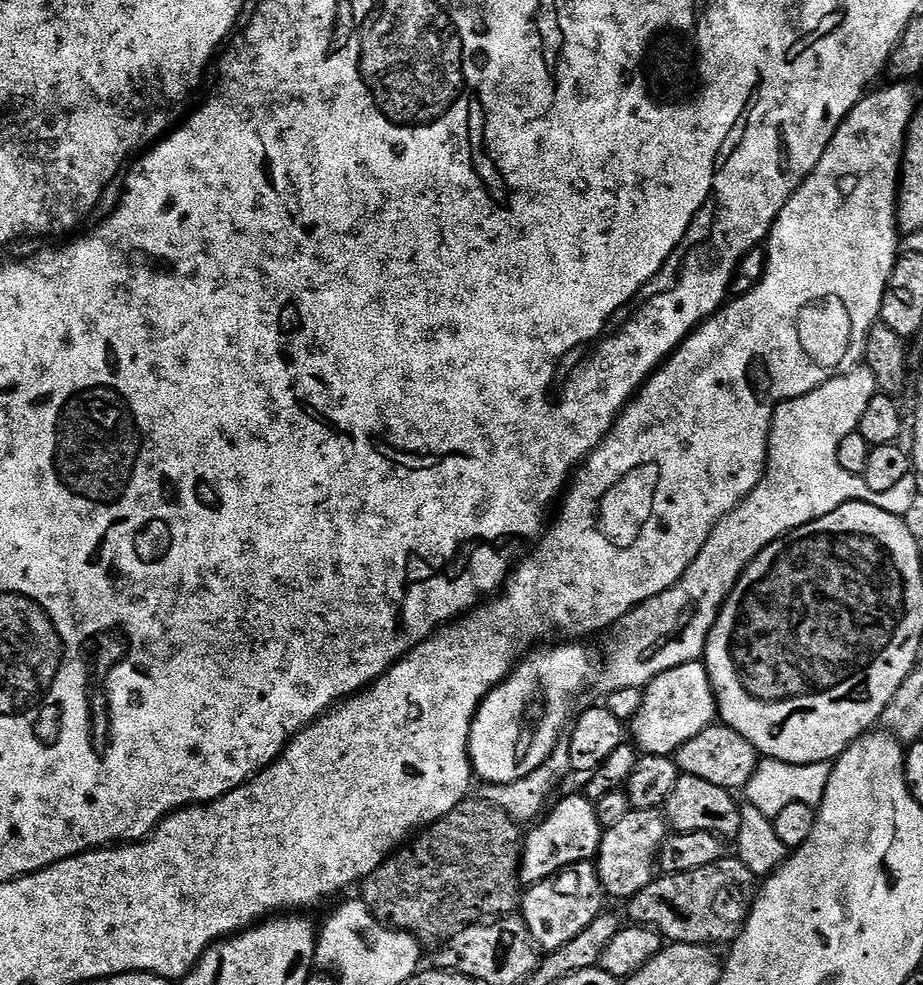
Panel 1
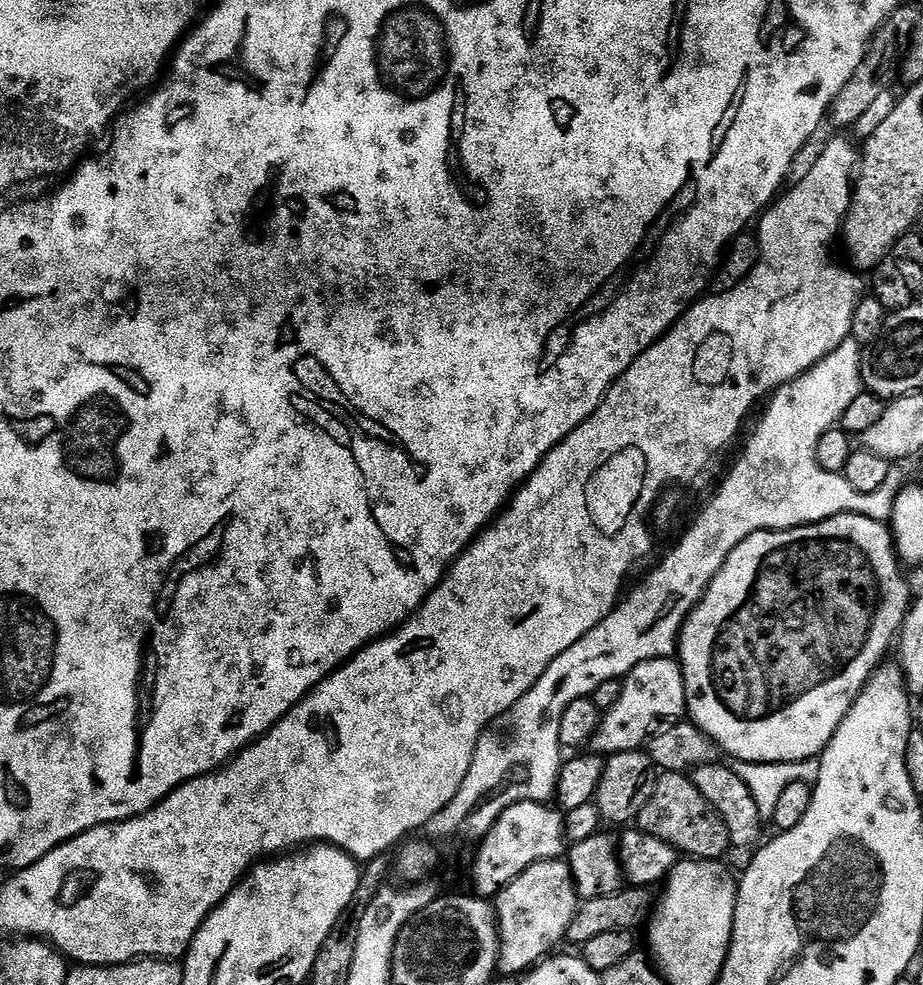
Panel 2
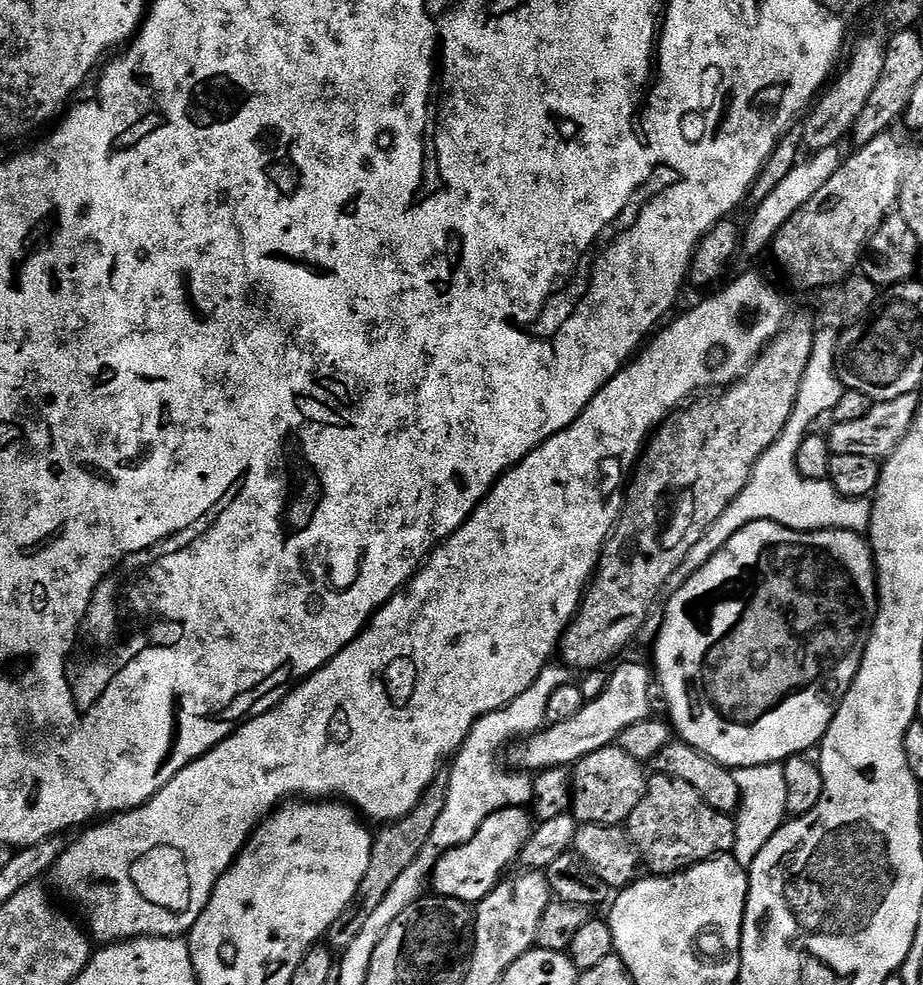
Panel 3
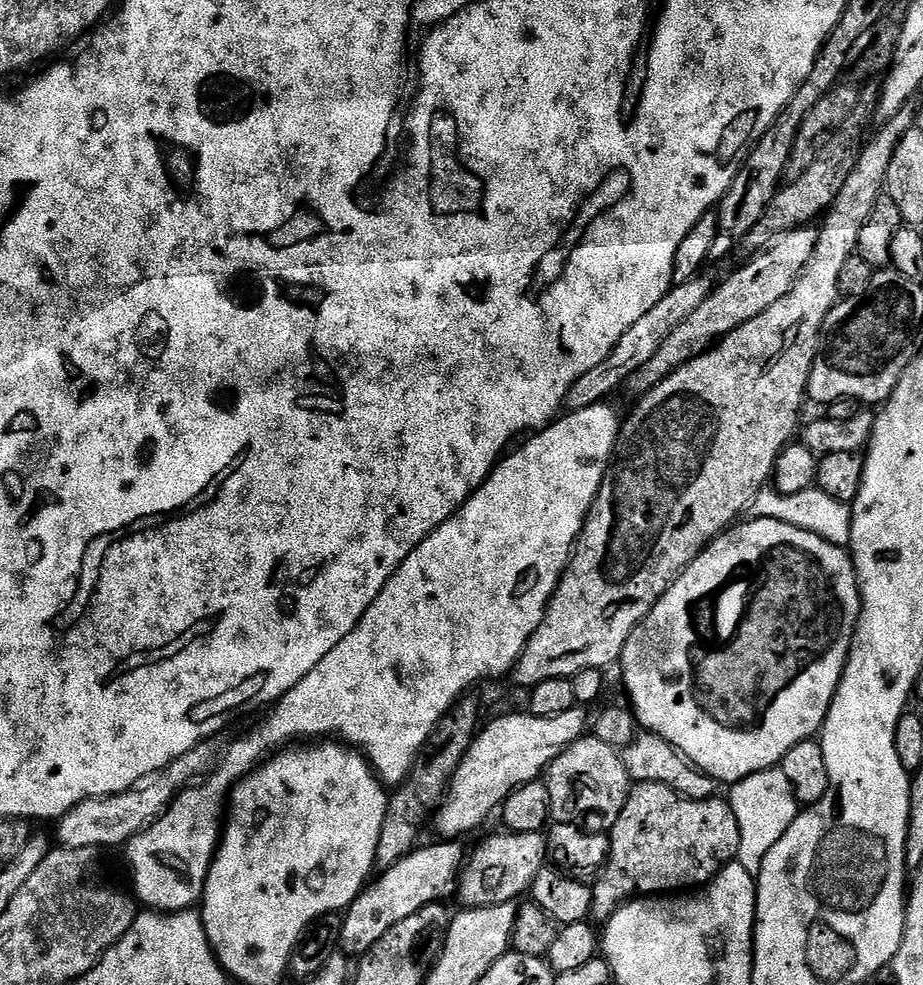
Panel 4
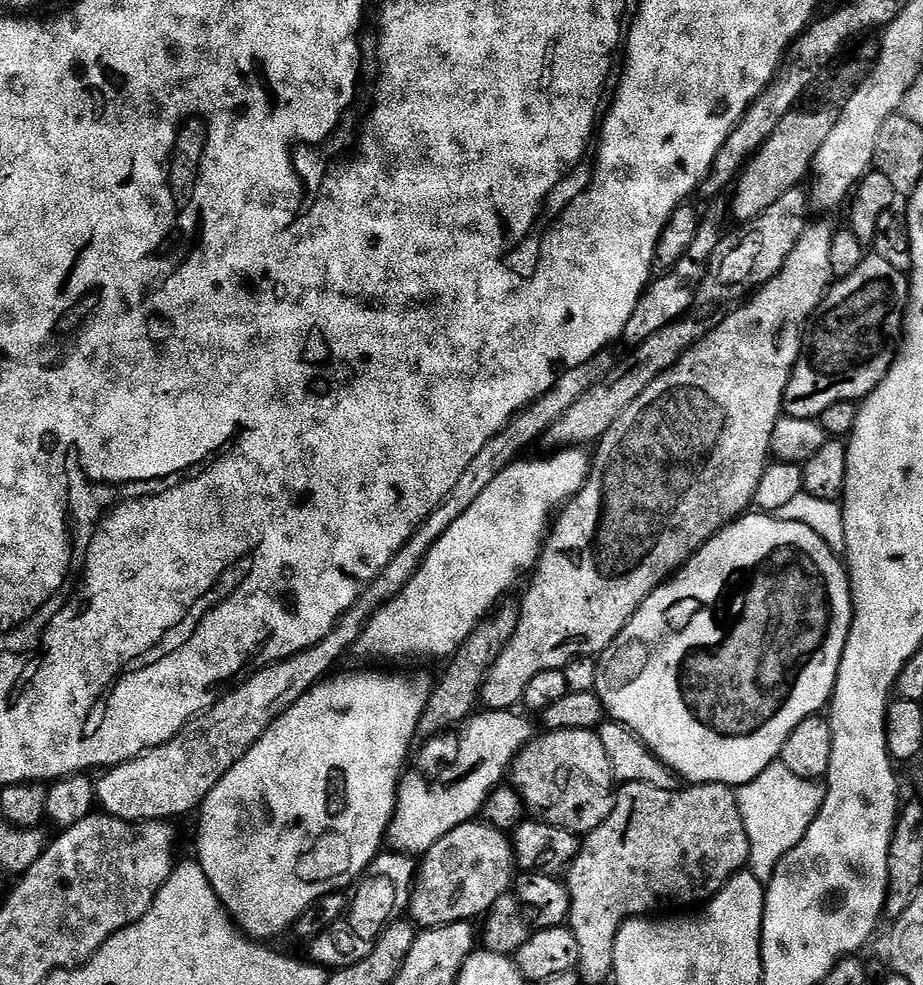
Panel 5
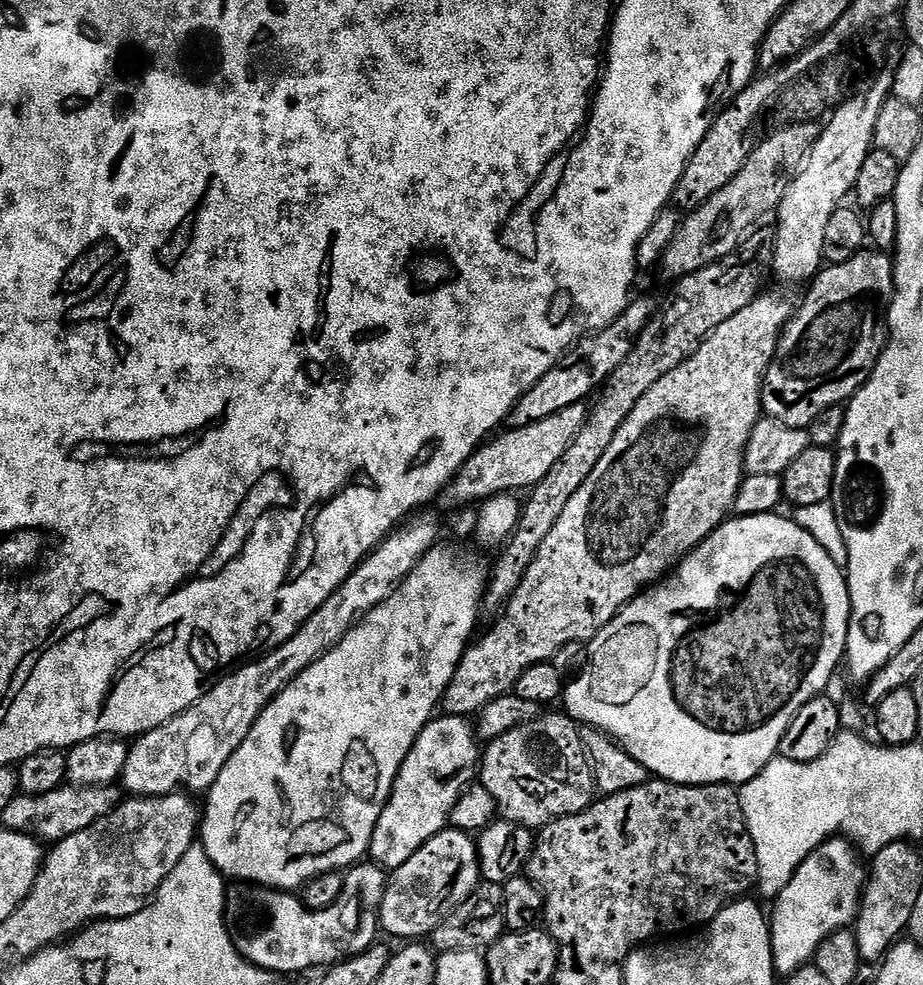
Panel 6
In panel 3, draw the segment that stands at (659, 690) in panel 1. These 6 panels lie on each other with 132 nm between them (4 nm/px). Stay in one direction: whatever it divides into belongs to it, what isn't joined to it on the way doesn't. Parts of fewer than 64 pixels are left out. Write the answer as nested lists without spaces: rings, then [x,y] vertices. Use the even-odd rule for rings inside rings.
[[[619,664],[615,665],[615,668],[617,667],[616,673],[613,671],[609,675],[606,690],[602,690],[602,694],[598,694],[598,698],[587,701],[582,706],[582,710],[578,710],[578,714],[574,714],[574,718],[569,718],[566,722],[548,724],[547,727],[536,732],[535,735],[522,738],[511,745],[510,758],[512,752],[515,764],[522,767],[519,769],[535,774],[543,772],[546,768],[568,768],[569,766],[574,766],[579,760],[586,758],[586,754],[594,754],[594,750],[613,747],[619,741],[622,730],[626,730],[626,726],[634,726],[634,722],[642,722],[653,715],[653,669],[649,665],[647,668],[644,664]]]

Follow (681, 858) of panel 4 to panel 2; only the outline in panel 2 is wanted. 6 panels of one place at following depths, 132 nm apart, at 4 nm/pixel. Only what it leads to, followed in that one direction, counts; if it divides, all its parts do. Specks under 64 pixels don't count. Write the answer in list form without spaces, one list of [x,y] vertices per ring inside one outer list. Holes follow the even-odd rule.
[[[666,772],[656,777],[656,789],[650,794],[650,802],[642,806],[642,814],[638,821],[638,827],[643,832],[654,834],[670,846],[676,848],[677,853],[693,860],[719,861],[720,856],[730,852],[732,839],[722,822],[722,818],[702,798],[698,786],[685,773]]]

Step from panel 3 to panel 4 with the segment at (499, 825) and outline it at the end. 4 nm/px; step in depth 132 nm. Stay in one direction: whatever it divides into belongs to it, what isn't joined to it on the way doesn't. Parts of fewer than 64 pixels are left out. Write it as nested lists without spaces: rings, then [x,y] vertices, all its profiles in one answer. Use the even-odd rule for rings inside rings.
[[[460,842],[440,843],[444,844],[425,843],[402,858],[402,862],[394,862],[394,866],[383,869],[379,873],[380,877],[377,875],[356,897],[356,901],[348,905],[343,913],[344,925],[339,943],[341,949],[355,954],[366,953],[372,949],[374,942],[378,942],[378,938],[382,938],[382,934],[386,934],[386,930],[390,930],[390,926],[398,926],[402,918],[410,918],[410,914],[422,910],[422,906],[443,901],[448,898],[444,896],[451,892],[453,895],[466,859],[466,848],[464,852],[460,845],[463,843]]]

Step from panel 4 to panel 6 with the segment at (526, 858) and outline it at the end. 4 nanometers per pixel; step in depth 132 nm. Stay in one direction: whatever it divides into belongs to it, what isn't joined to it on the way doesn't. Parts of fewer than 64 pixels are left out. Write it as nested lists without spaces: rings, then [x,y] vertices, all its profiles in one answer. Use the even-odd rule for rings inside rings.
[[[451,826],[430,838],[410,858],[410,862],[402,862],[402,866],[391,869],[388,884],[384,888],[384,897],[380,903],[379,927],[384,928],[392,936],[401,936],[401,941],[412,942],[417,938],[431,937],[432,931],[482,882],[480,875],[480,856],[476,853],[476,840],[467,832],[460,832]]]

